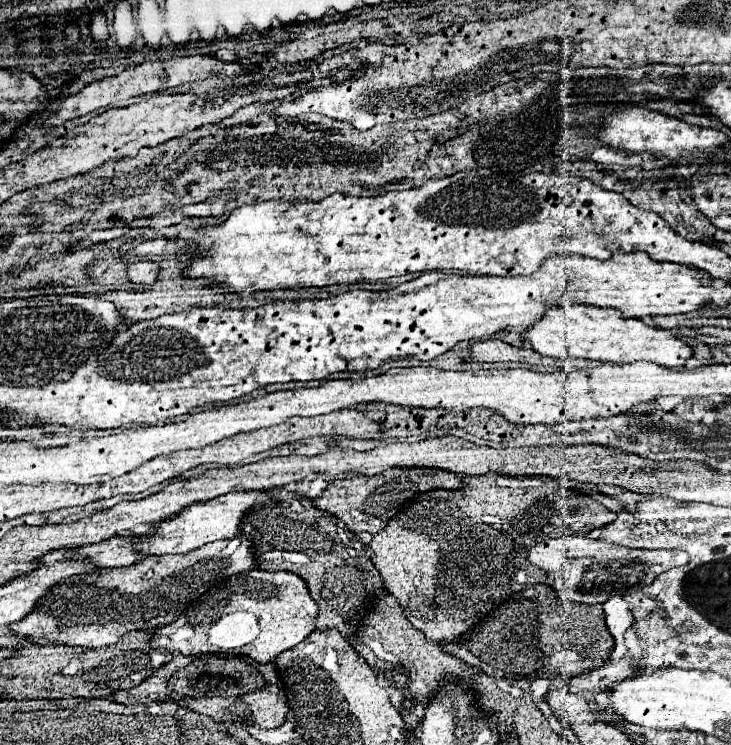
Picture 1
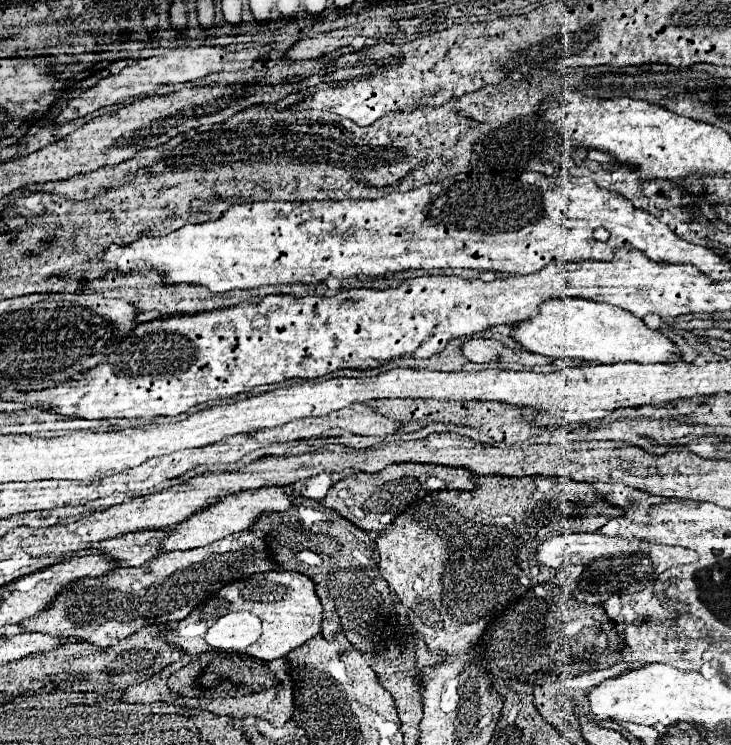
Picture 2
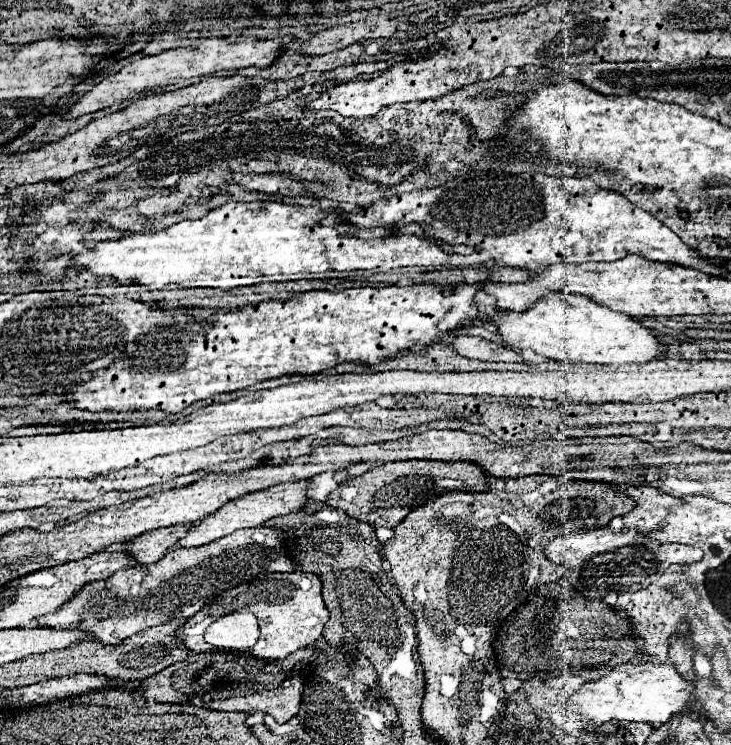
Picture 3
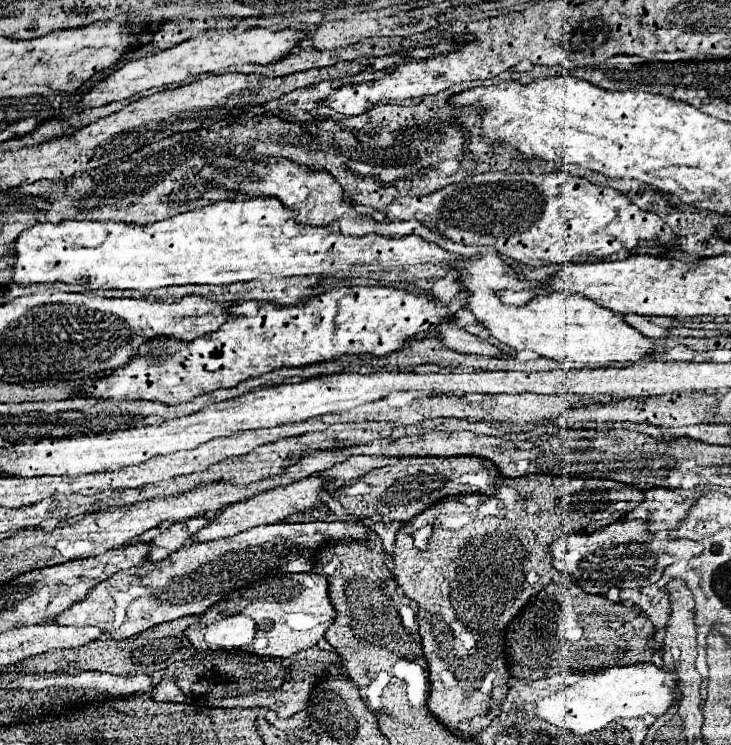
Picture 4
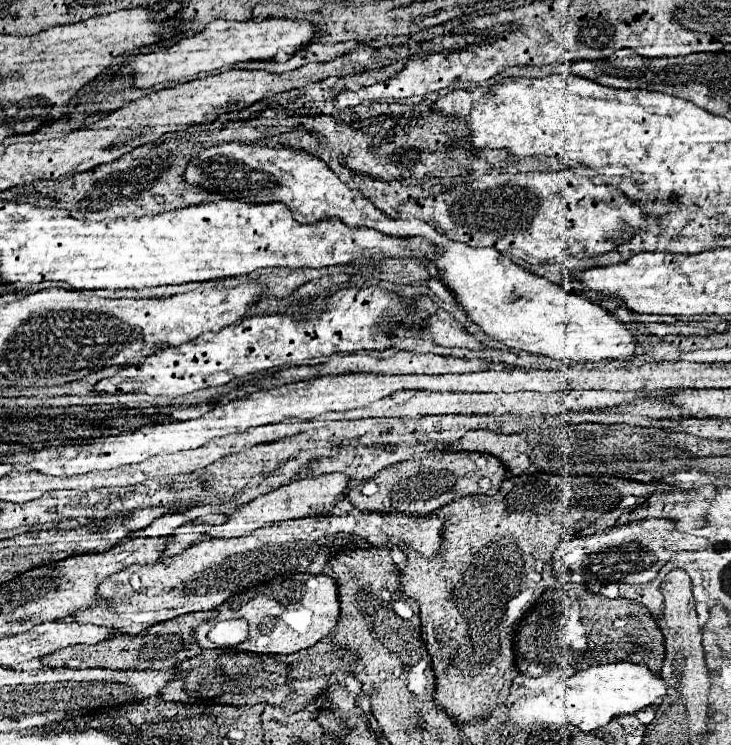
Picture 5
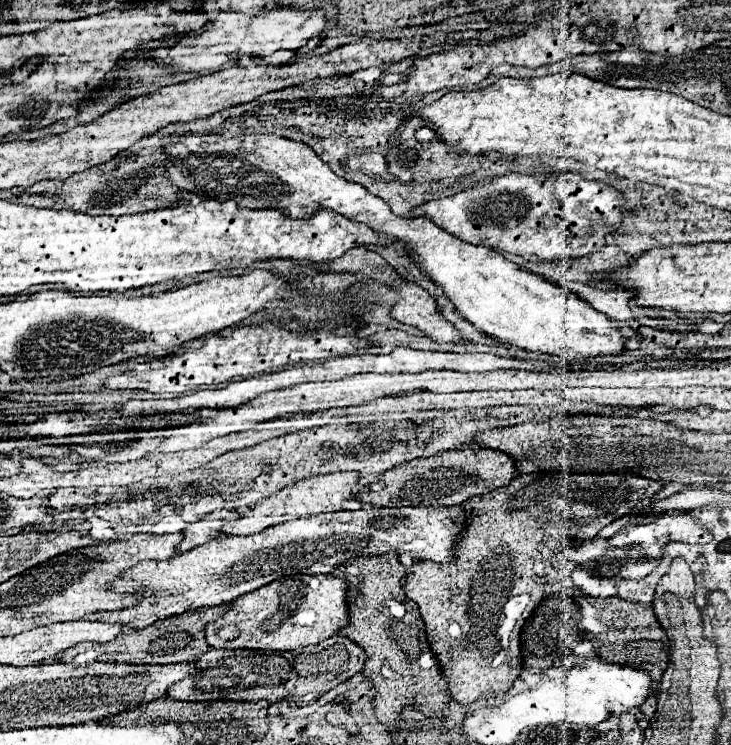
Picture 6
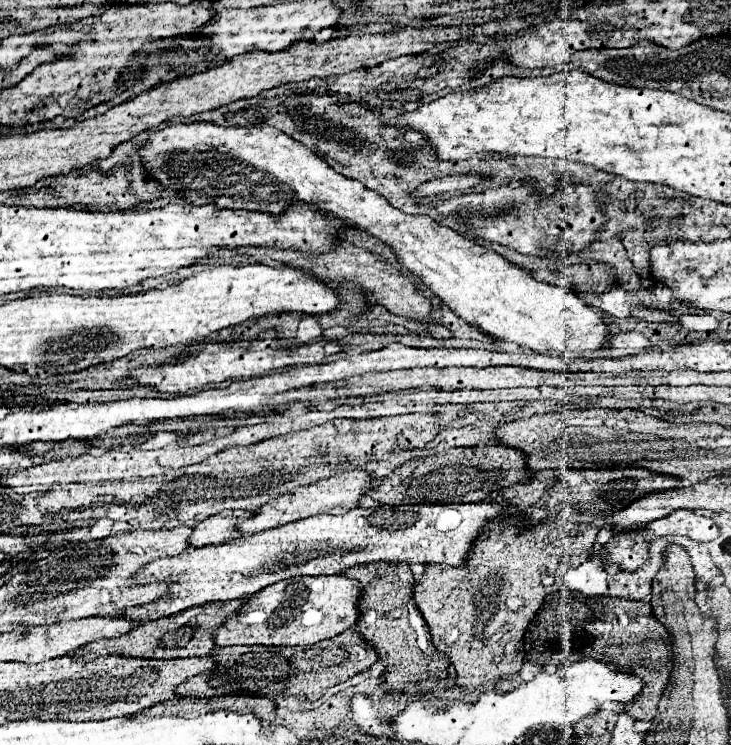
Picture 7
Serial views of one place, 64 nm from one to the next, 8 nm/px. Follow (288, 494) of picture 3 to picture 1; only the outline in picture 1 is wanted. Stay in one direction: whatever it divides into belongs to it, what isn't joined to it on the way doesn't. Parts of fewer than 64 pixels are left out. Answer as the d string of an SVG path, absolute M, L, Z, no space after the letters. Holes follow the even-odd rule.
M230 492L214 500L206 500L204 504L190 504L190 508L184 508L182 512L178 512L174 520L162 520L154 524L154 530L150 534L144 534L142 540L134 542L134 550L144 556L186 554L208 542L234 538L238 534L238 524L242 522L242 516L246 514L246 510L250 510L256 504L270 504L270 502L272 500L264 492Z

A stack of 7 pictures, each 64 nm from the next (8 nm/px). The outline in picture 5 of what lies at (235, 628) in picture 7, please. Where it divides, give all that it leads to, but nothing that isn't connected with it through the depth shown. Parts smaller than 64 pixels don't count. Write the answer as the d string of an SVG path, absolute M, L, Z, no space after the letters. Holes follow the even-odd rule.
M290 574L290 576L276 576L268 584L242 590L230 600L222 602L216 610L218 616L212 624L220 620L244 618L250 624L250 638L236 646L238 650L256 652L256 654L294 654L298 650L310 648L320 642L340 618L338 606L338 584L330 576L324 574ZM202 622L202 624L194 630L194 638L196 638L198 646L202 646L202 648L216 648L216 646L206 638L208 630L210 630L210 622Z

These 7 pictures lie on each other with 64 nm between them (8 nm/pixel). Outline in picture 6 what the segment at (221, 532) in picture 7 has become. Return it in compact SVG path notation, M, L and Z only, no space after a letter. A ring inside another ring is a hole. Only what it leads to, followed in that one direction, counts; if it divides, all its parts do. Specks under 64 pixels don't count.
M200 520L194 524L188 524L182 530L182 542L178 544L178 552L186 552L192 550L198 544L206 544L210 540L214 540L216 536L220 536L220 528L224 526L224 520Z

